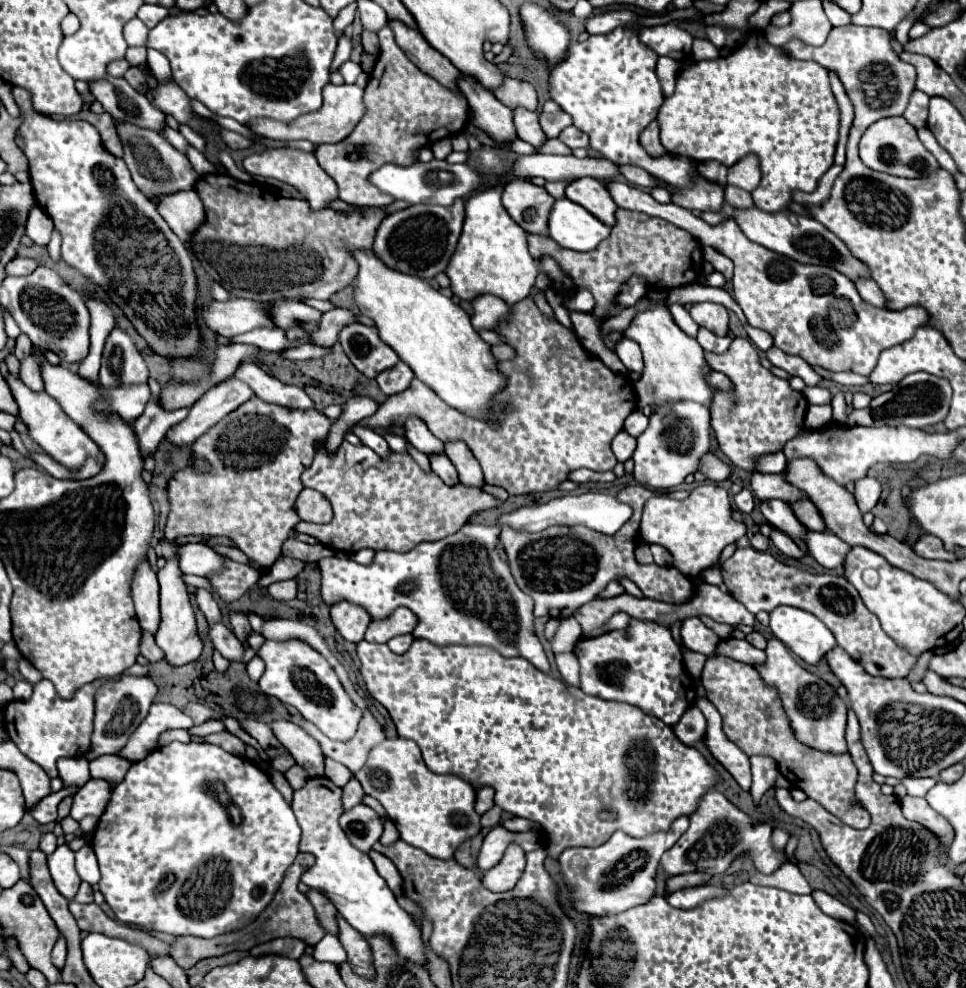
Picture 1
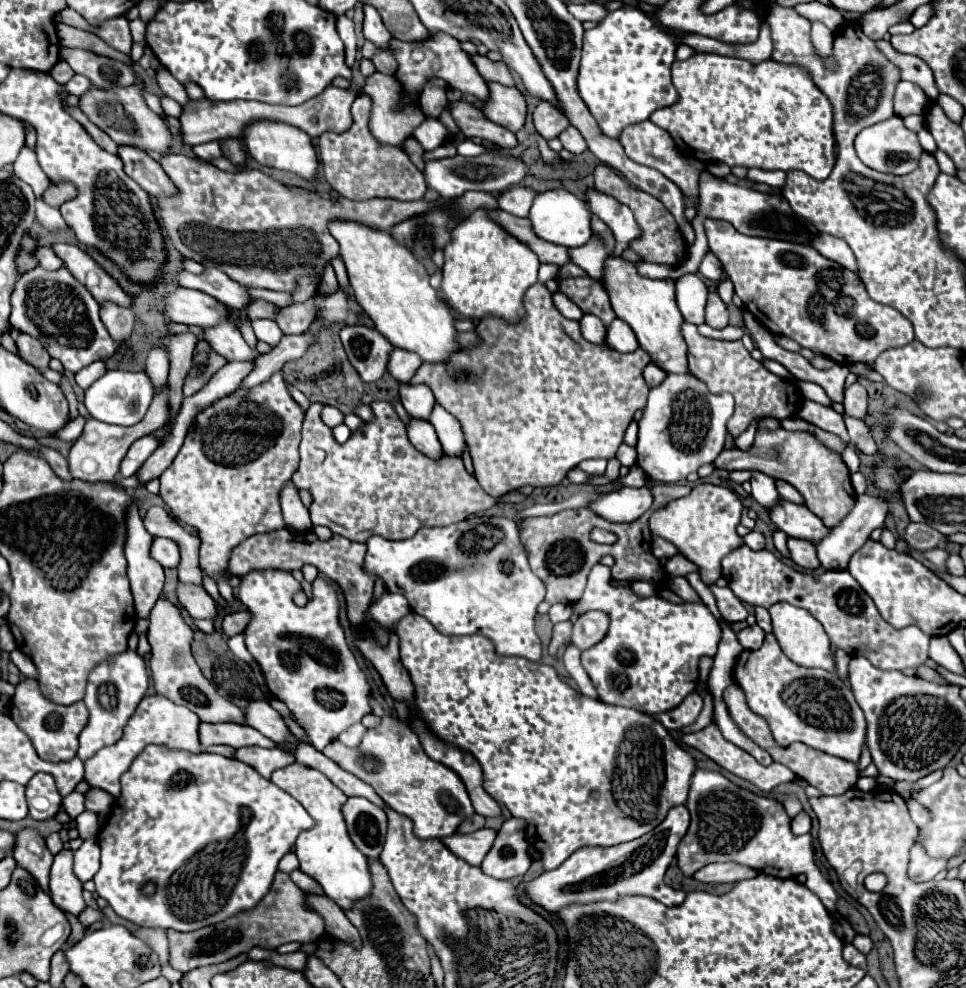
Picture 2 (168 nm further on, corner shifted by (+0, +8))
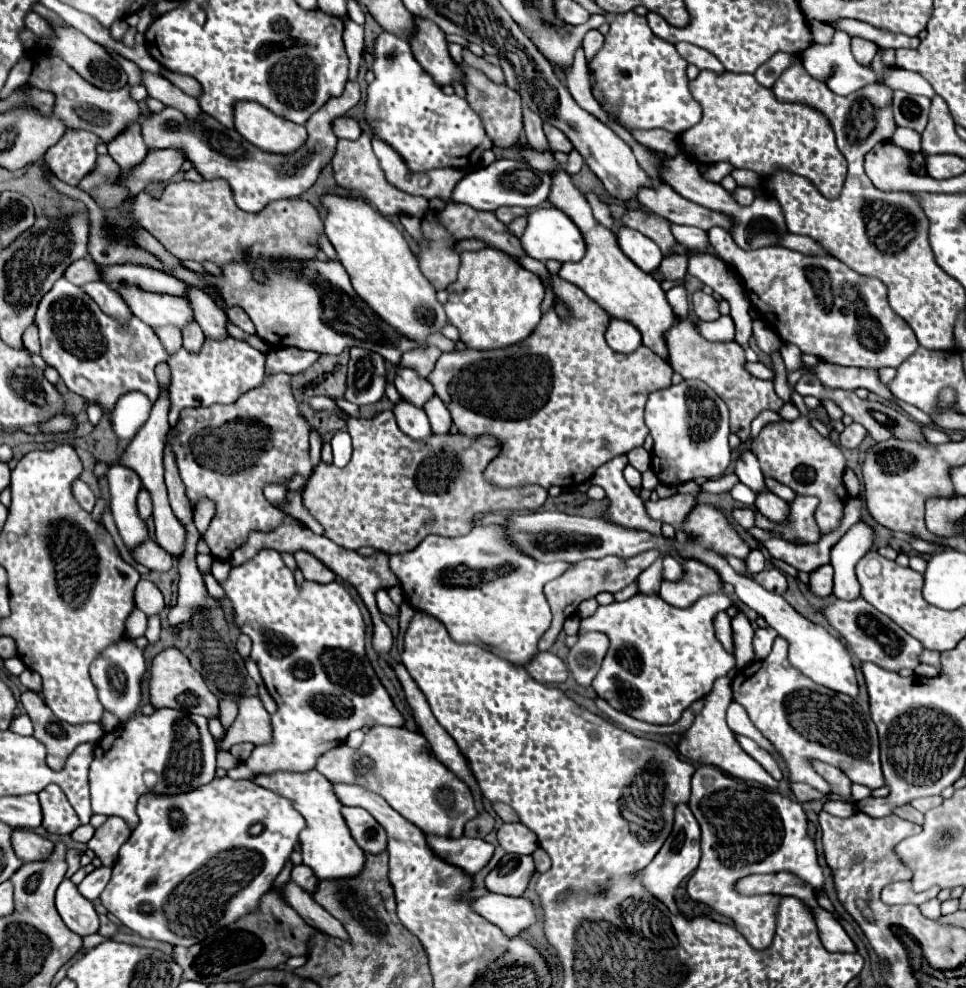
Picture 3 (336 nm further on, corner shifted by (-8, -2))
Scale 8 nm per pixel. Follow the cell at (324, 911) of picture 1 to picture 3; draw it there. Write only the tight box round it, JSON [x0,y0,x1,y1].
[292,865,318,893]

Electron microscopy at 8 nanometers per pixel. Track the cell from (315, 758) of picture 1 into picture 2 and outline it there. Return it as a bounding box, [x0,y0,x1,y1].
[244,701,288,743]

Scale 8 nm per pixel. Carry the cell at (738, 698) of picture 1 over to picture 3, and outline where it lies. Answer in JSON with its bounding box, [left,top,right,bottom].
[810,761,852,801]

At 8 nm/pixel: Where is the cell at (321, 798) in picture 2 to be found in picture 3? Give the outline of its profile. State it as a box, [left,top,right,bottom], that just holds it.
[252,769,366,881]

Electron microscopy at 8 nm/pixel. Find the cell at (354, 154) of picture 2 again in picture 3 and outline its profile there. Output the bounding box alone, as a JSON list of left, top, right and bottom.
[332,131,428,217]

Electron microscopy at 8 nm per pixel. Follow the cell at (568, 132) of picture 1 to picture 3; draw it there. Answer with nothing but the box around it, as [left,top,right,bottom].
[566,149,584,175]

